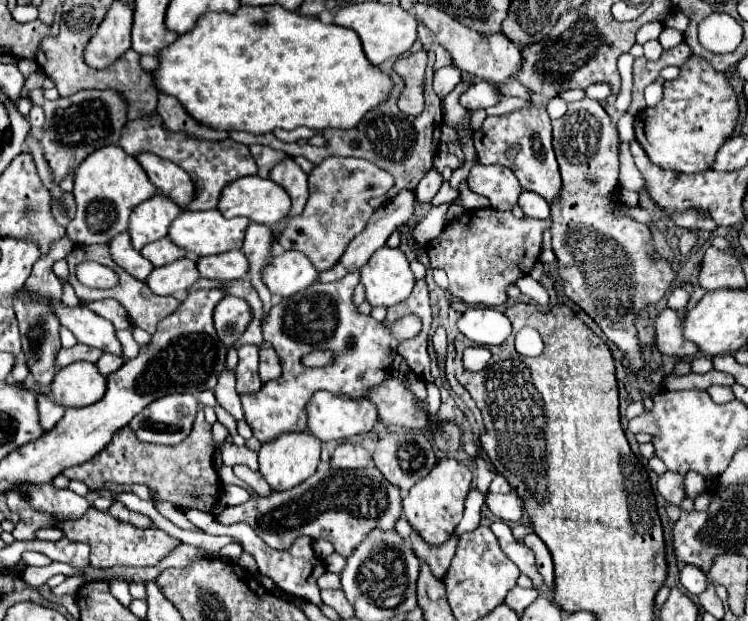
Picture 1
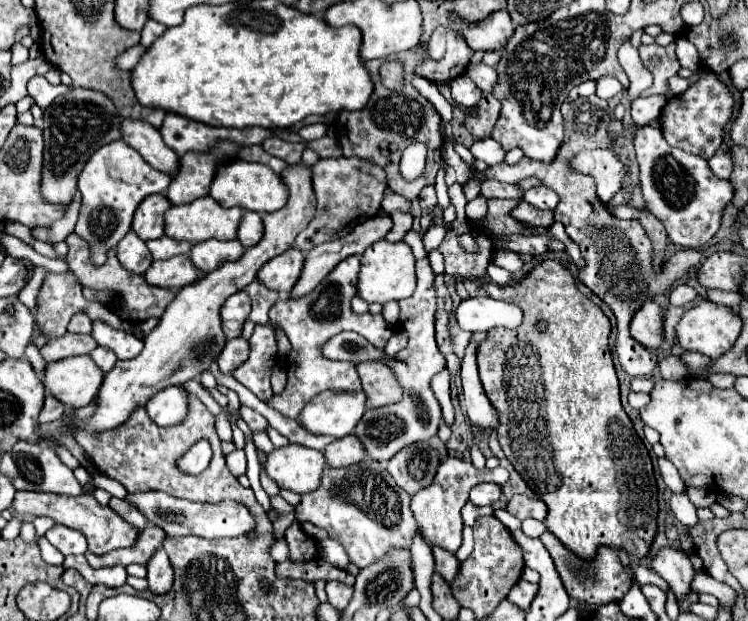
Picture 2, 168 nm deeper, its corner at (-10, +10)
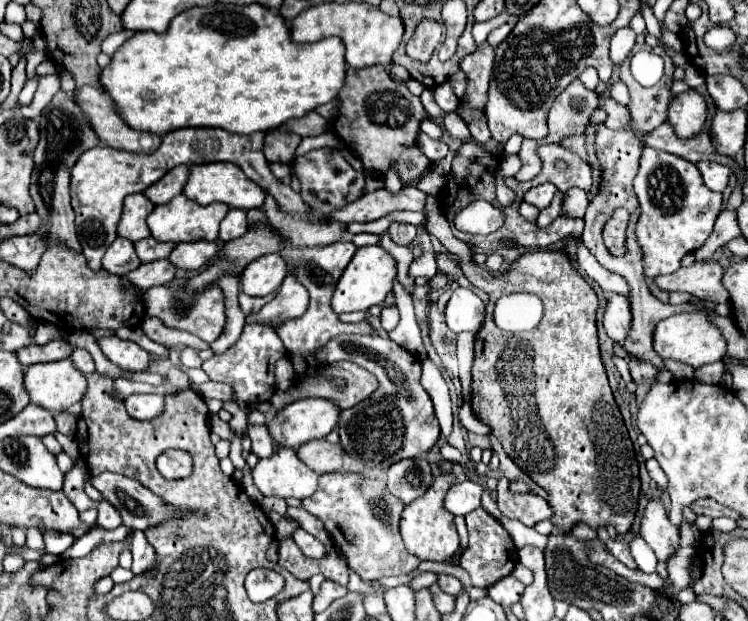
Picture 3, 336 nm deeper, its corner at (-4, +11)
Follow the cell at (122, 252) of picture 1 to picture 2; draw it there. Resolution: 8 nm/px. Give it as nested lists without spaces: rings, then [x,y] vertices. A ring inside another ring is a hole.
[[[128,231],[124,239],[118,243],[116,257],[124,269],[136,275],[144,275],[144,271],[152,265],[150,251],[146,249],[144,241],[134,231]]]

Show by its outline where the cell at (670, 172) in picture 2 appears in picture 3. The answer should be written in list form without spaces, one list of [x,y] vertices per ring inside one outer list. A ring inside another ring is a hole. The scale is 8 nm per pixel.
[[[648,146],[640,156],[634,192],[642,210],[636,224],[636,236],[644,252],[644,272],[648,278],[672,274],[680,268],[684,254],[702,248],[712,234],[714,222],[722,210],[722,194],[704,186],[696,164]]]

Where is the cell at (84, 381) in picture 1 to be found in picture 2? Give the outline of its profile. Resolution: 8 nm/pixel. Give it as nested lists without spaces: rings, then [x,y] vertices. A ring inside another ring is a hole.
[[[68,357],[66,361],[48,363],[42,375],[42,383],[66,407],[78,409],[88,405],[102,385],[102,369],[86,357]]]

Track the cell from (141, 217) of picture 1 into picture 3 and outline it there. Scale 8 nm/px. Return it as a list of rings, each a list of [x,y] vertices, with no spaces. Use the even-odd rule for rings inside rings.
[[[130,194],[124,200],[122,218],[118,224],[118,236],[128,238],[130,242],[138,242],[150,236],[150,228],[146,226],[146,216],[154,210],[154,204],[144,194]]]

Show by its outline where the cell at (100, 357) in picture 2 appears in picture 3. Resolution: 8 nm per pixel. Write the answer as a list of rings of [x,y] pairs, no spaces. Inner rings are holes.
[[[74,348],[72,360],[74,360],[76,368],[80,368],[80,372],[84,372],[84,374],[94,372],[94,360],[92,360],[92,356],[88,356],[88,352],[84,352],[84,348]]]

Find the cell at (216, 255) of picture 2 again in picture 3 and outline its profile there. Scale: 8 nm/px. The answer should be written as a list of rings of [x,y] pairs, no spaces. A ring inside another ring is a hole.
[[[208,240],[176,244],[176,248],[170,254],[170,262],[180,270],[200,270],[218,254],[218,248],[220,246],[216,242]]]

